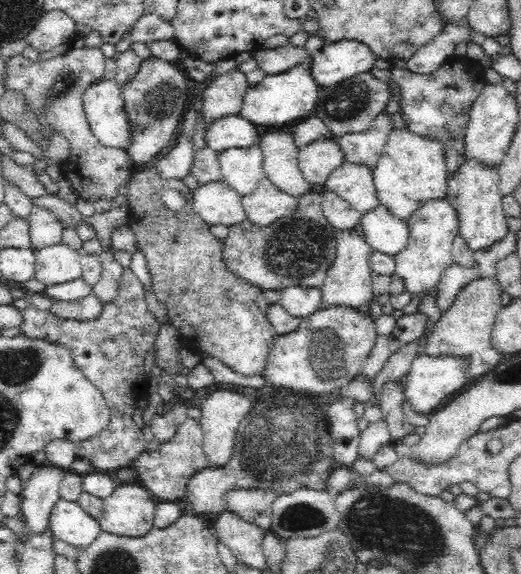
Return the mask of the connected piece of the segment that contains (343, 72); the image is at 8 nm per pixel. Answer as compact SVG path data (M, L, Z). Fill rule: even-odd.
M359 41L327 42L310 54L312 72L320 87L328 87L350 79L354 75L368 73L376 65L376 54L368 44Z

